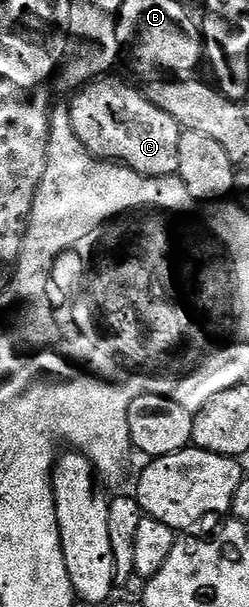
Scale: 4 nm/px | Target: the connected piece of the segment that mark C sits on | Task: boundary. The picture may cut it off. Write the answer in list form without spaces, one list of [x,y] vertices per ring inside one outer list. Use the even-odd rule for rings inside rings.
[[[105,75],[88,85],[81,86],[72,94],[73,102],[67,105],[71,127],[75,135],[87,147],[87,151],[102,161],[112,161],[126,165],[144,177],[171,177],[179,174],[179,139],[182,135],[181,125],[167,111],[159,111],[151,99],[145,97],[140,88],[120,81],[117,75]]]

